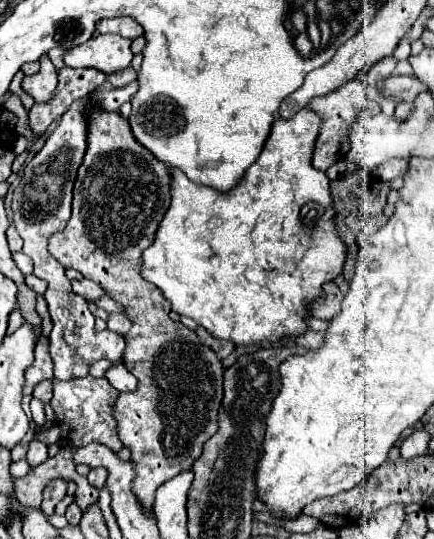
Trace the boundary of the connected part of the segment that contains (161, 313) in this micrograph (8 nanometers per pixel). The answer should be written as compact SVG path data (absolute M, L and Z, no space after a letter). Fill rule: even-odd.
M92 106L88 108L88 150L84 154L84 160L78 168L78 178L76 178L76 184L74 184L74 200L72 200L72 216L66 224L64 230L60 232L54 232L50 236L50 242L48 242L48 252L58 258L58 262L62 262L66 268L74 268L78 272L84 274L84 278L90 278L94 280L96 284L100 284L102 288L106 288L108 296L112 296L116 302L120 302L124 308L126 308L126 316L132 320L132 330L124 336L126 340L126 356L124 356L124 366L138 378L138 388L136 392L122 392L118 396L118 404L116 404L116 420L118 420L118 434L120 434L120 440L124 446L128 446L132 450L132 460L138 460L138 476L136 476L136 482L138 484L138 494L144 496L146 504L152 504L154 502L154 492L160 484L168 482L170 478L178 476L180 472L186 472L192 468L192 464L198 460L198 456L202 456L202 448L206 444L208 438L212 438L216 432L218 432L218 410L220 410L220 404L222 404L222 398L224 398L224 388L222 388L222 380L224 380L224 368L222 368L222 362L218 360L218 356L212 352L212 348L204 346L198 338L198 334L194 330L188 330L182 322L176 322L170 318L170 302L162 296L162 292L150 284L148 280L142 278L140 270L142 270L142 252L152 244L154 240L154 234L156 234L156 228L160 224L160 220L164 218L166 210L170 206L170 172L166 168L164 162L160 162L150 150L146 150L132 134L132 128L130 128L130 122L128 118L124 118L118 110L116 112L106 112L104 108L100 106Z

